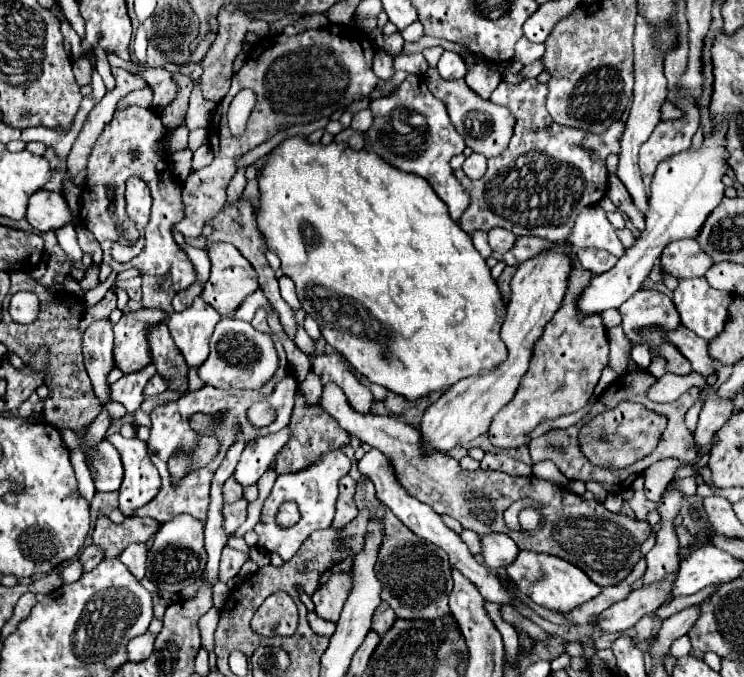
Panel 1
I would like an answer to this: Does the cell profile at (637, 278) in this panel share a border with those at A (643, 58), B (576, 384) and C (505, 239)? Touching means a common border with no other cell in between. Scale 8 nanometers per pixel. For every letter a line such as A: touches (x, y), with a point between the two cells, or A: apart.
A: touches (647, 202)
B: touches (576, 299)
C: apart

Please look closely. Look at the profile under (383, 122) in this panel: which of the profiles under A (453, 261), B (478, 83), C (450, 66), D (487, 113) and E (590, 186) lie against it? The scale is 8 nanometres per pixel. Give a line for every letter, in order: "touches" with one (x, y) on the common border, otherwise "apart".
A: touches (417, 175)
B: apart
C: apart
D: touches (446, 110)
E: touches (466, 190)

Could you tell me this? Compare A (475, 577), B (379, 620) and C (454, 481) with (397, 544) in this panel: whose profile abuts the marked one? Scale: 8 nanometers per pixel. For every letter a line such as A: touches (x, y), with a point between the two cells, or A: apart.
A: touches (419, 536)
B: touches (392, 610)
C: apart

